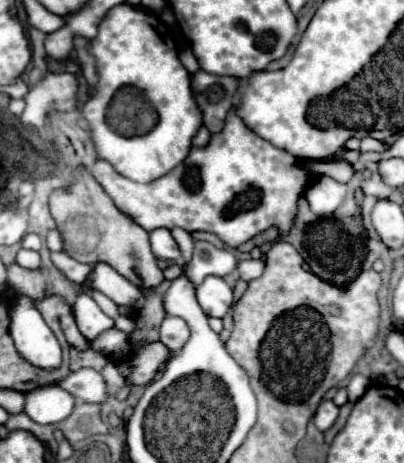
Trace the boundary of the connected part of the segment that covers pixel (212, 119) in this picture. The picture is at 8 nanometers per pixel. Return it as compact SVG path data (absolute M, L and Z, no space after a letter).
M205 70L191 74L191 90L195 96L195 104L201 110L203 126L211 134L221 132L225 124L225 116L233 106L233 98L237 94L239 80L235 76L215 76Z

